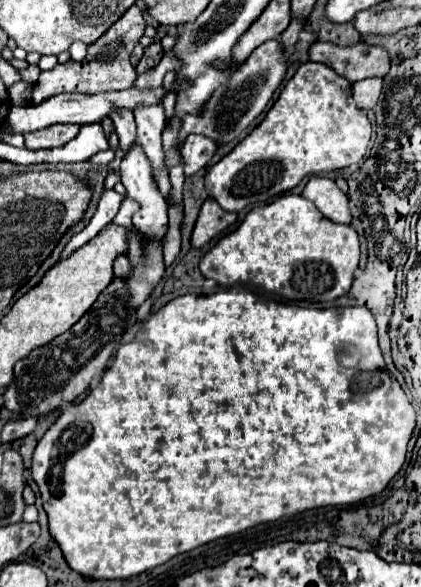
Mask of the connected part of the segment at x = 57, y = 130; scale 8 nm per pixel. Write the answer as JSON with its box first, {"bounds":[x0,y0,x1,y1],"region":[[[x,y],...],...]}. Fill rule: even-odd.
{"bounds":[25,124,79,150],"region":[[[53,124],[49,128],[25,134],[25,148],[29,150],[53,150],[65,146],[79,134],[79,126],[75,124]]]}

